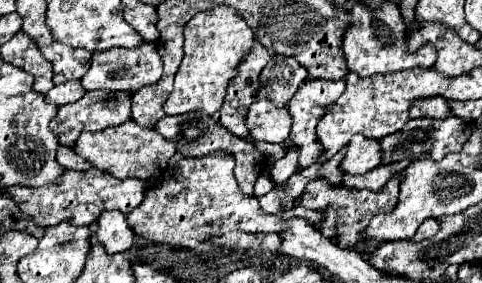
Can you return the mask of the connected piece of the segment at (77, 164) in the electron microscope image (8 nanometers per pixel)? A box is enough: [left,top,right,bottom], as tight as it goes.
[58,147,92,171]

